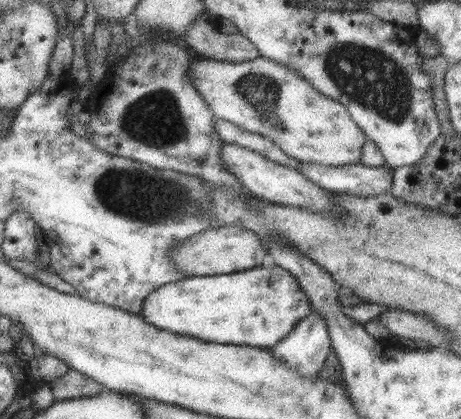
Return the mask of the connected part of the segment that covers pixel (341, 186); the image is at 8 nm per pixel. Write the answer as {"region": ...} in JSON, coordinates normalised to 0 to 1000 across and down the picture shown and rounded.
{"region":[[[646,389],[646,411],[677,437],[714,458],[755,461],[755,465],[829,465],[850,442],[850,415],[831,396],[794,399],[768,394],[694,394],[694,389]]]}

